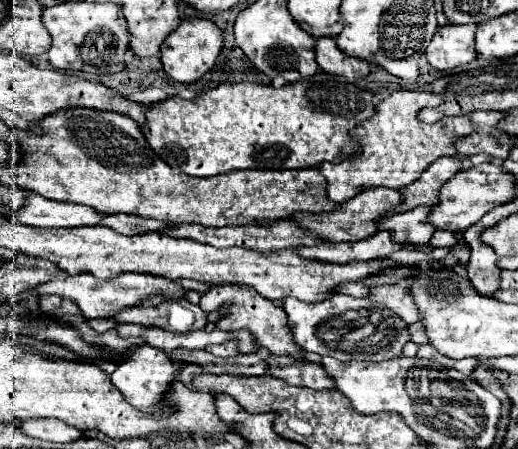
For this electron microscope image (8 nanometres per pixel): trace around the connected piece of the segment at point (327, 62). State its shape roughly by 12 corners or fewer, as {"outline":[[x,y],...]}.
{"outline":[[332,37],[316,41],[322,71],[366,77],[370,63],[342,55]]}

